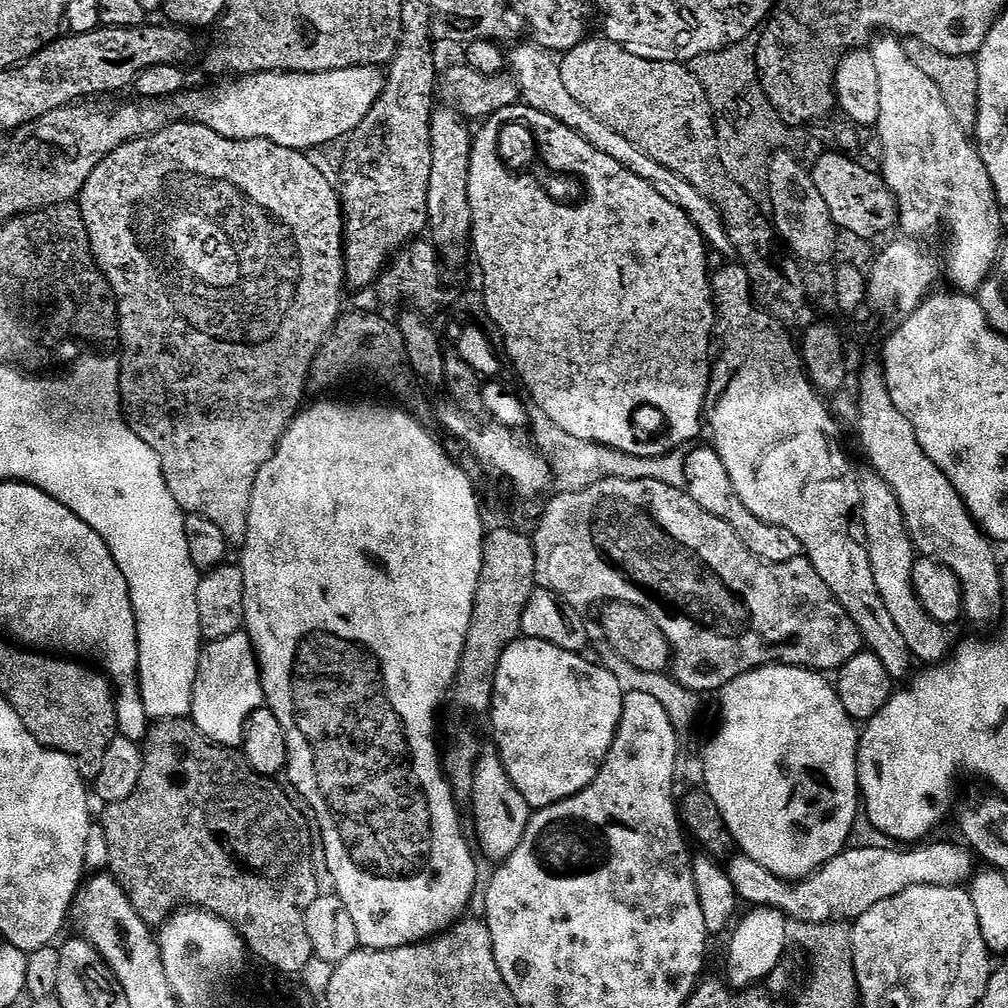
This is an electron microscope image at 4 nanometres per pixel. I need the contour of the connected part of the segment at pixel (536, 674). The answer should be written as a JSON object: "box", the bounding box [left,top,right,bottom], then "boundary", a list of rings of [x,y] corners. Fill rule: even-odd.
{"box":[490,638,624,810],"boundary":[[[521,638],[515,640],[508,647],[506,654],[502,654],[502,662],[498,662],[498,674],[494,678],[490,719],[492,719],[492,732],[496,735],[495,751],[499,755],[500,762],[510,782],[518,790],[518,794],[522,794],[522,798],[528,803],[529,809],[539,810],[554,806],[566,798],[577,796],[582,790],[586,790],[586,786],[590,786],[590,782],[594,782],[598,770],[604,765],[604,759],[610,750],[610,746],[616,741],[616,731],[622,718],[623,701],[624,692],[622,687],[618,686],[618,680],[606,666],[601,666],[599,663],[591,664],[584,660],[580,654],[567,652],[558,646],[550,646],[550,642],[542,642],[541,640]]]}

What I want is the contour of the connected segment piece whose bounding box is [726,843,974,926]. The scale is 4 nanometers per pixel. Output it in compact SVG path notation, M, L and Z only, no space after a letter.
M928 844L918 846L914 852L896 852L888 849L849 847L847 850L826 862L817 872L795 882L787 882L779 876L770 874L762 866L758 866L749 856L736 854L727 861L726 875L732 883L737 897L753 908L776 909L787 916L789 921L801 920L805 926L828 924L832 921L855 922L859 916L866 914L870 906L878 906L878 902L886 902L886 898L894 898L902 894L902 890L910 890L914 886L938 886L939 888L959 888L967 885L974 875L972 860L974 856L967 847L956 844Z

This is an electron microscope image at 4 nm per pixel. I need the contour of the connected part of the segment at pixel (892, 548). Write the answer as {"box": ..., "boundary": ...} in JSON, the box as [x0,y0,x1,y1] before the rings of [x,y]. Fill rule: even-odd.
{"box":[858,474,949,666],"boundary":[[[875,474],[861,475],[860,506],[858,516],[864,519],[862,523],[862,536],[866,541],[866,551],[872,567],[872,574],[876,589],[880,591],[880,598],[894,626],[898,626],[898,634],[906,638],[906,646],[911,650],[921,665],[936,666],[949,655],[948,632],[943,624],[936,623],[916,597],[912,589],[912,565],[914,563],[914,549],[912,539],[902,518],[902,510],[898,506],[898,498],[894,498],[894,490],[886,486],[882,477]]]}

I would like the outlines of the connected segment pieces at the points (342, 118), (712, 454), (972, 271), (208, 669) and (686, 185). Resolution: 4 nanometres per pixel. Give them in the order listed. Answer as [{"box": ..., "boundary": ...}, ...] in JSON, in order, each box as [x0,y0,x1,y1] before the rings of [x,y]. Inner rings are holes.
[{"box":[174,64,386,150],"boundary":[[[359,64],[356,68],[339,68],[338,70],[330,70],[329,72],[256,72],[253,76],[242,76],[233,79],[231,82],[224,82],[221,88],[212,88],[209,92],[192,92],[193,90],[185,90],[175,97],[174,108],[177,113],[180,112],[185,121],[201,124],[210,130],[214,130],[218,134],[222,134],[222,138],[230,138],[231,140],[269,140],[278,146],[286,146],[287,148],[299,148],[301,150],[312,150],[308,148],[320,148],[323,144],[332,144],[335,140],[343,141],[351,136],[353,130],[362,122],[362,118],[366,118],[366,114],[370,114],[370,106],[374,106],[374,102],[378,102],[378,98],[384,89],[386,76],[379,67]]]},{"box":[683,446,802,564],"boundary":[[[711,446],[695,448],[691,449],[693,452],[689,456],[683,457],[686,466],[684,488],[691,500],[698,506],[702,506],[702,510],[722,518],[722,522],[729,524],[734,530],[734,534],[746,546],[748,554],[755,556],[757,560],[766,564],[781,564],[797,559],[802,552],[798,538],[794,538],[786,530],[754,518],[754,514],[750,514],[750,510],[746,510],[746,506],[742,506],[742,502],[736,496],[734,486],[726,474],[726,466],[722,466],[715,448]]]},{"box":[870,34,1005,294],"boundary":[[[880,34],[871,41],[870,51],[878,74],[878,122],[874,125],[875,139],[882,144],[882,160],[879,167],[886,186],[896,199],[899,227],[904,227],[903,235],[908,238],[924,238],[941,224],[952,235],[952,245],[948,248],[946,276],[953,289],[960,294],[979,293],[984,281],[996,266],[1000,245],[1005,243],[1004,216],[1000,200],[992,185],[990,174],[982,162],[980,152],[970,139],[969,133],[950,114],[942,99],[942,90],[923,70],[918,70],[906,55],[904,40],[891,34]]]},{"box":[190,630,265,749],"boundary":[[[241,630],[230,638],[207,641],[200,654],[192,695],[190,720],[195,731],[221,748],[239,749],[244,742],[245,722],[265,704],[256,653],[248,641],[247,632]]]},{"box":[506,42,734,257],"boundary":[[[534,42],[527,43],[518,45],[512,53],[509,51],[506,56],[507,63],[510,65],[510,75],[520,88],[520,100],[529,108],[538,110],[542,114],[550,114],[550,118],[558,118],[558,122],[562,122],[562,126],[570,126],[570,130],[574,130],[579,136],[586,138],[586,142],[590,142],[590,146],[602,150],[602,154],[610,154],[610,158],[614,158],[614,162],[626,166],[626,170],[630,170],[630,174],[638,174],[638,178],[650,182],[650,186],[654,186],[654,190],[658,190],[658,194],[662,194],[662,198],[666,198],[666,202],[674,202],[674,206],[681,208],[686,214],[686,218],[690,218],[690,222],[694,222],[694,226],[700,231],[702,238],[713,253],[721,252],[722,255],[731,257],[734,249],[730,234],[726,230],[722,214],[714,206],[714,202],[710,198],[706,198],[706,194],[702,194],[702,190],[694,190],[694,186],[690,186],[690,182],[686,182],[686,178],[674,174],[674,170],[666,170],[666,166],[662,166],[662,162],[654,162],[654,158],[650,158],[650,154],[646,154],[638,146],[634,146],[634,142],[630,142],[630,138],[618,134],[618,130],[614,130],[614,126],[606,126],[606,122],[602,122],[602,118],[594,118],[594,114],[590,114],[590,110],[586,110],[586,106],[582,102],[577,102],[570,95],[570,90],[566,90],[566,86],[562,83],[562,70],[557,57],[553,53],[547,52],[545,48],[539,48]]]}]

